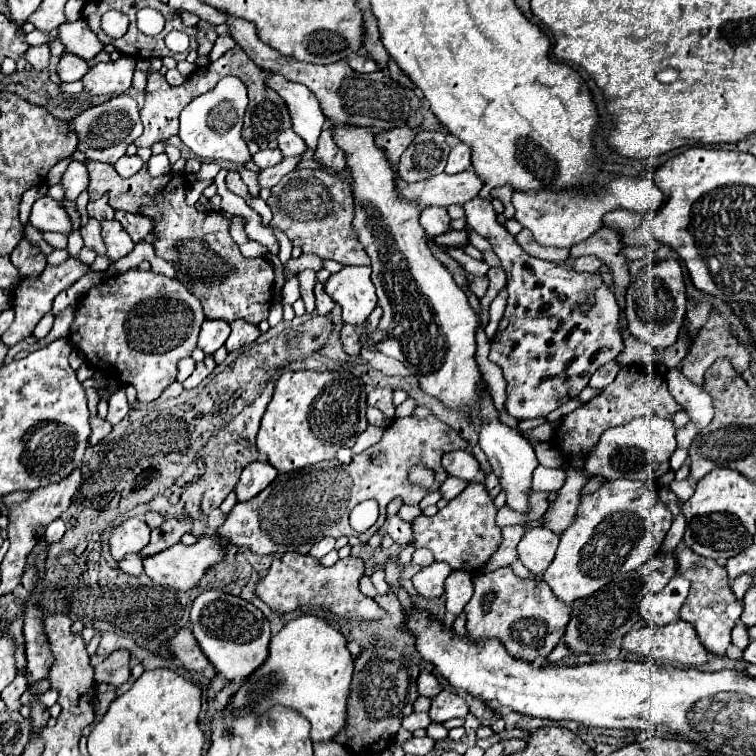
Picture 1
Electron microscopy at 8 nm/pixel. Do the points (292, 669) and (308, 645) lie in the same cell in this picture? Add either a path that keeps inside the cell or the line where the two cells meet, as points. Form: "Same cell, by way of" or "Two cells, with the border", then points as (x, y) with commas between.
Same cell, by way of (305, 656)

